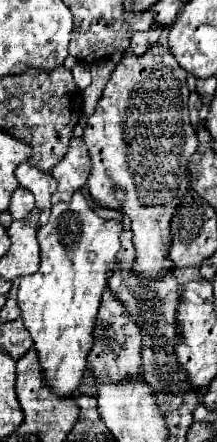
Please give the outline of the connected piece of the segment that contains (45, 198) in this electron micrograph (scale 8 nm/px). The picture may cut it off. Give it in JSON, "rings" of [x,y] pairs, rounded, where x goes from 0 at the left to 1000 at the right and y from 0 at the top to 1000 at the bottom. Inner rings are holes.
{"rings":[[[101,369],[74,382],[74,405],[83,405],[92,423],[157,437],[166,473],[184,477],[184,509],[203,509],[230,491],[230,468],[240,468],[230,446],[267,428],[267,414],[249,410],[249,400],[230,391],[203,391],[203,387],[147,378],[138,369]]]}

